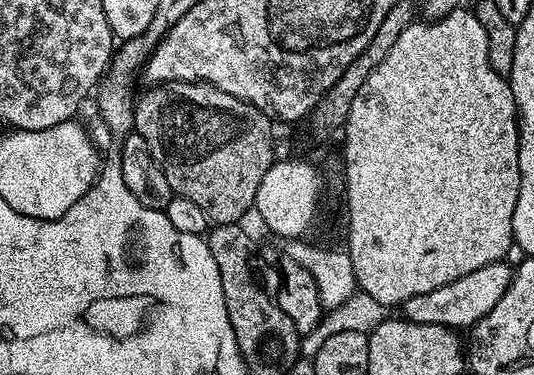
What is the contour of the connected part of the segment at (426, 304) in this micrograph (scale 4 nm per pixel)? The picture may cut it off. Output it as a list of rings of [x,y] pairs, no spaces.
[[[507,261],[488,263],[473,273],[463,275],[454,282],[438,287],[427,294],[414,295],[402,306],[403,317],[420,324],[440,324],[453,330],[471,328],[498,304],[502,294],[509,288],[513,267]]]

